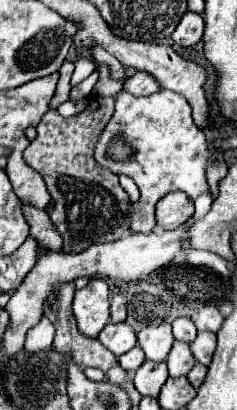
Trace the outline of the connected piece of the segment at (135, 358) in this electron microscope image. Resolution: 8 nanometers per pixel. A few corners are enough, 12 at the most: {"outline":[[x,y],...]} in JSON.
{"outline":[[140,346],[118,358],[128,374],[134,374],[142,366],[144,352]]}

